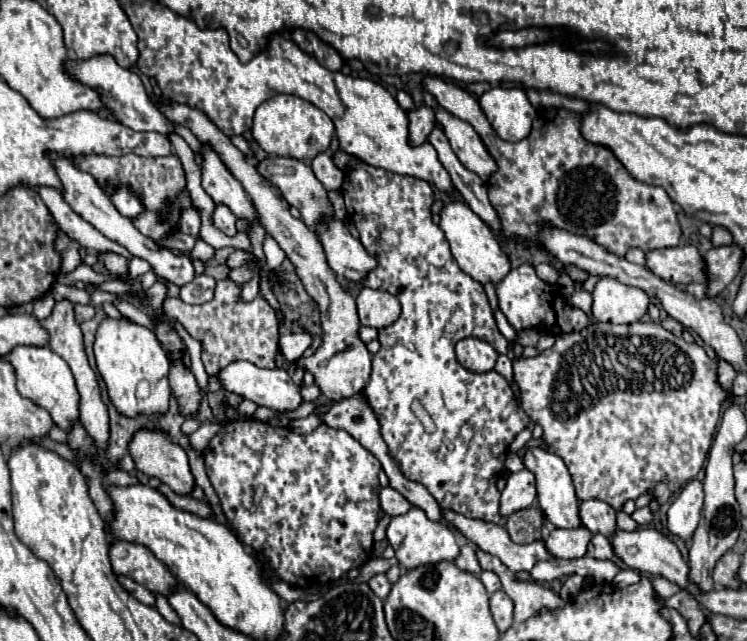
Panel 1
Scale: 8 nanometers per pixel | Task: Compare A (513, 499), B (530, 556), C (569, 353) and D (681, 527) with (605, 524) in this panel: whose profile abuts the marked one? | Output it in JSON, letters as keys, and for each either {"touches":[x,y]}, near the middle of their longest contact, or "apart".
{"A":"apart","B":"apart","C":{"touches":[601,501]},"D":"apart"}

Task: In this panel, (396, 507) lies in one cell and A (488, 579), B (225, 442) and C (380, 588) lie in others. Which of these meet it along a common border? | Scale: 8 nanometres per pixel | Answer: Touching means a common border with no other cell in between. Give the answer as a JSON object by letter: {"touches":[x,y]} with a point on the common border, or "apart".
{"A":"apart","B":{"touches":[379,500]},"C":"apart"}

